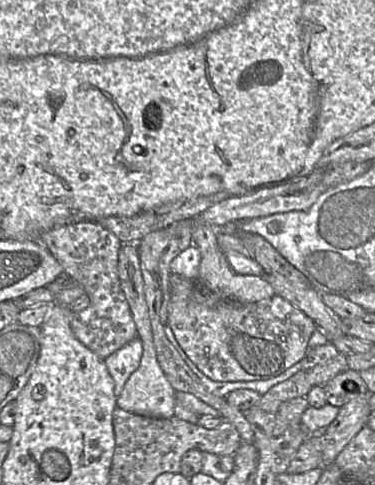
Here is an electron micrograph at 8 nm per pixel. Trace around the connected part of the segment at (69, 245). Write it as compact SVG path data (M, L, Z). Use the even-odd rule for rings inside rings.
M80 220L56 226L38 236L61 265L64 274L81 285L89 296L87 308L72 313L70 327L75 337L102 360L137 338L137 330L118 277L118 252L122 242L95 220Z

